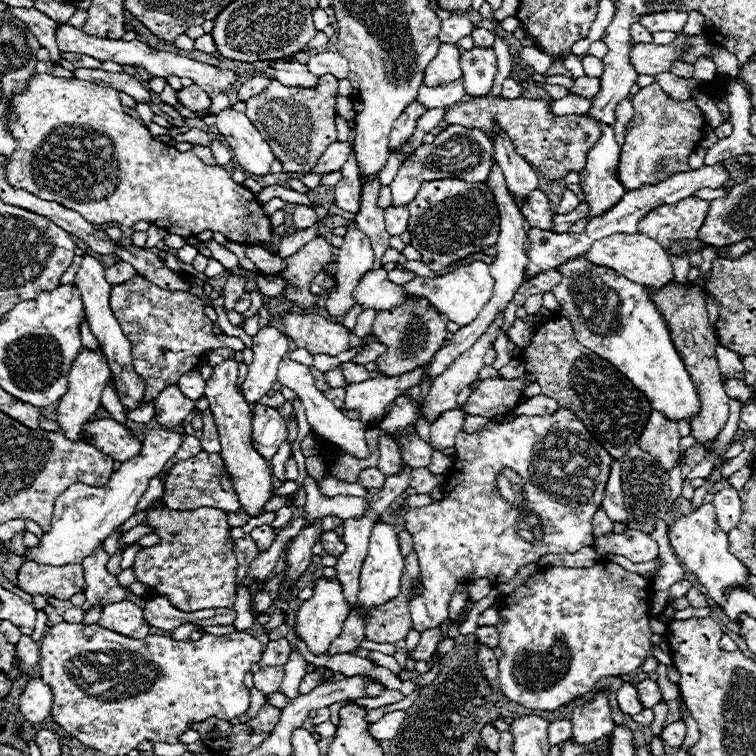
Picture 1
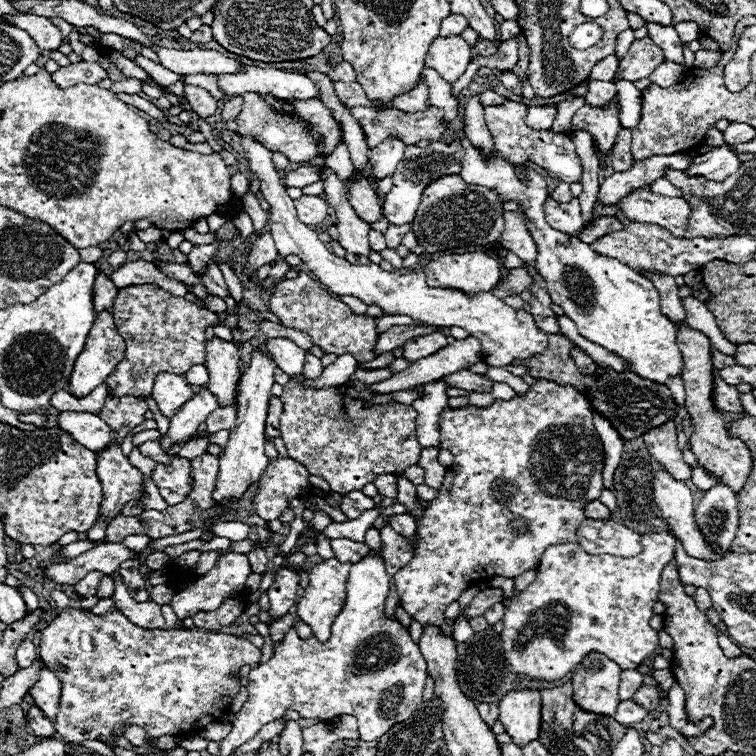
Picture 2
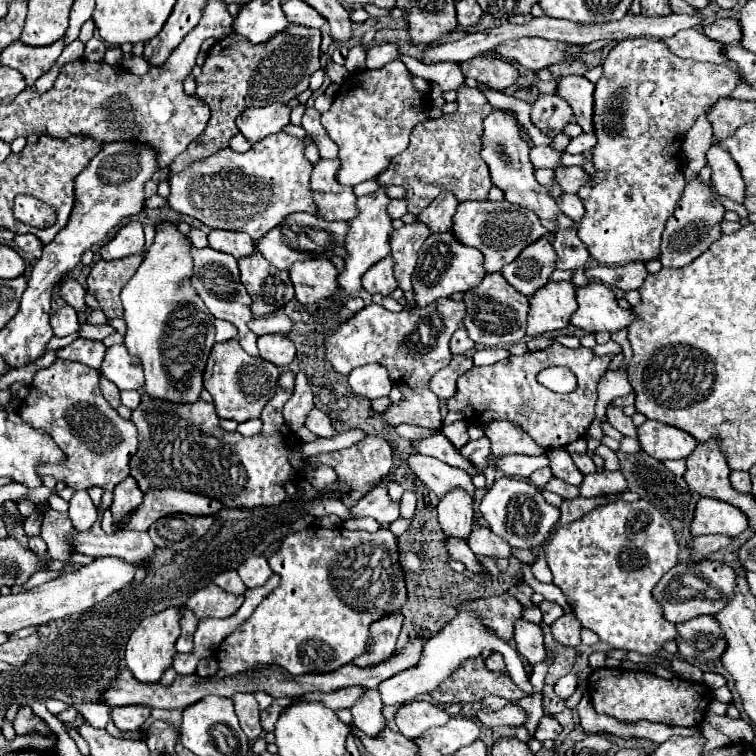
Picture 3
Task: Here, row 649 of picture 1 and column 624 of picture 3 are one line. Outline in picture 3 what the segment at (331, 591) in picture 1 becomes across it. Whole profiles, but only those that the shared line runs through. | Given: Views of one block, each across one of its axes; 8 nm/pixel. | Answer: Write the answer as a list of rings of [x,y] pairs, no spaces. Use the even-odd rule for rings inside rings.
[[[590,282],[584,288],[576,290],[578,310],[572,314],[570,324],[590,332],[618,332],[622,328],[628,328],[636,314],[628,308],[620,308],[618,300],[614,298],[614,292],[604,286],[602,282]]]

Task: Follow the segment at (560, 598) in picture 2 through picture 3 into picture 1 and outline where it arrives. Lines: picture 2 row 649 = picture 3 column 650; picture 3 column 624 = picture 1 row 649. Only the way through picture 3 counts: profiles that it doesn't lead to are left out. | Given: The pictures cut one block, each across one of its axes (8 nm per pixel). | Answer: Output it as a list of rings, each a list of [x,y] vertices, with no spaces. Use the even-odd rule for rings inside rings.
[[[598,562],[590,568],[564,568],[564,566],[548,566],[538,570],[534,576],[530,576],[522,586],[518,586],[514,592],[510,592],[508,596],[502,598],[500,602],[500,622],[496,626],[498,634],[500,634],[500,648],[502,648],[502,658],[498,662],[498,680],[500,680],[500,688],[504,692],[506,698],[510,698],[516,704],[522,704],[526,708],[536,708],[536,710],[556,710],[562,704],[572,702],[576,696],[582,696],[586,692],[590,692],[596,682],[602,676],[622,676],[622,674],[630,674],[636,668],[642,666],[642,662],[650,656],[652,652],[652,644],[650,644],[650,614],[648,614],[648,596],[650,596],[650,580],[624,570],[620,564],[614,562]]]

